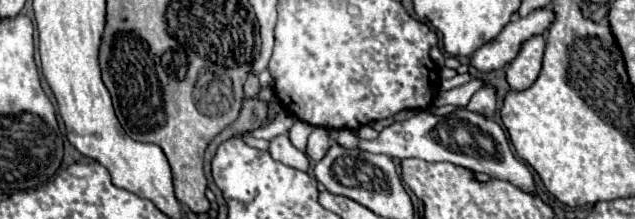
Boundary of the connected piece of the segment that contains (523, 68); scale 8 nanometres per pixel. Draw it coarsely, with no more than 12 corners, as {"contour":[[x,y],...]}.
{"contour":[[529,38],[507,68],[513,90],[527,90],[541,72],[545,40]]}

